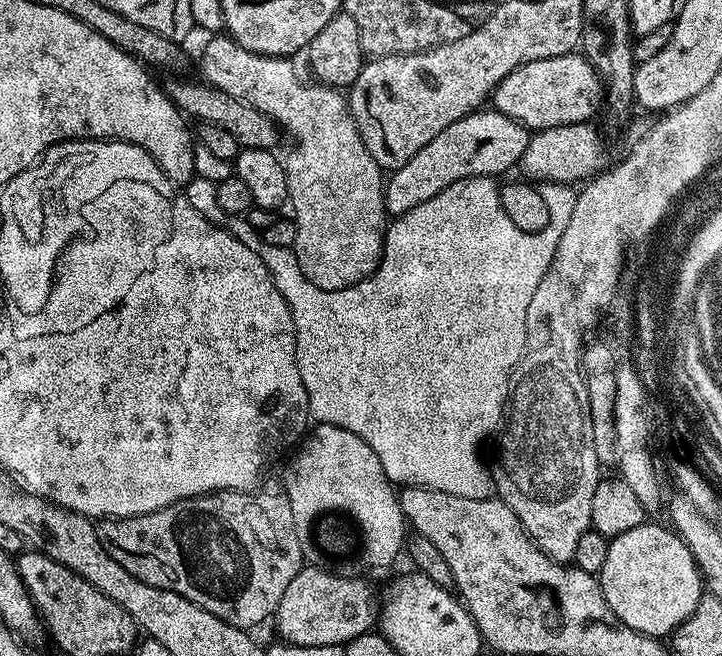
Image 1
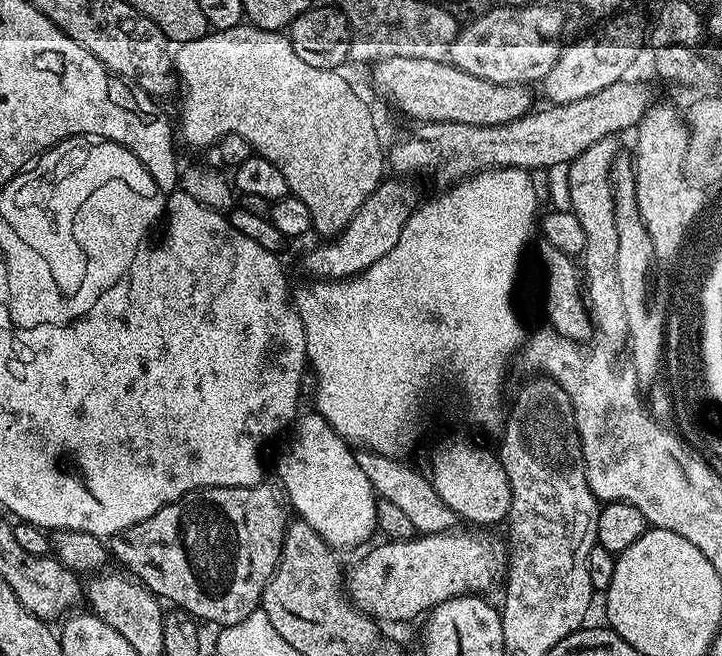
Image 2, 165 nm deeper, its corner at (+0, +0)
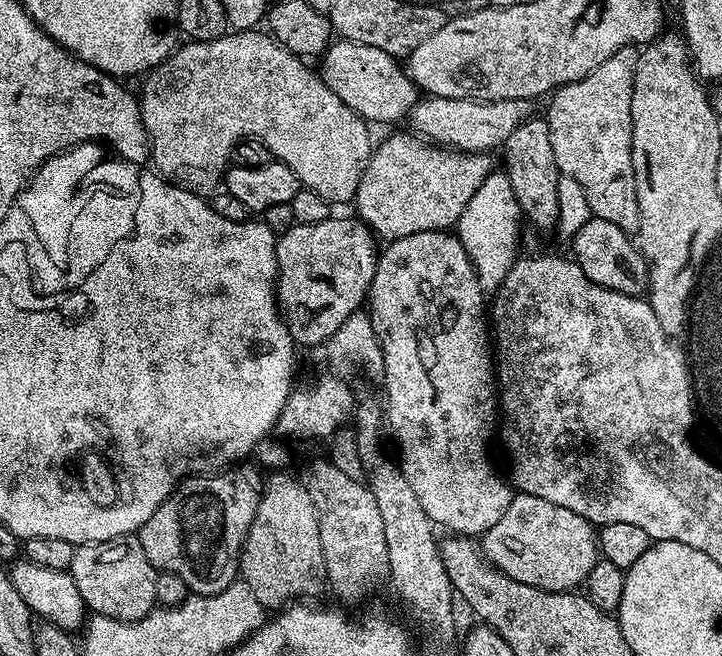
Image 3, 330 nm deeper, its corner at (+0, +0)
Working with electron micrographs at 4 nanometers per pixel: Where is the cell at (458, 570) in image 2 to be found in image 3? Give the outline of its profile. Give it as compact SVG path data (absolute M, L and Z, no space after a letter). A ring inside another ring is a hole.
M516 492L506 514L482 535L484 559L516 582L544 591L570 592L579 589L594 570L598 559L598 532L582 514L554 506L546 498Z

